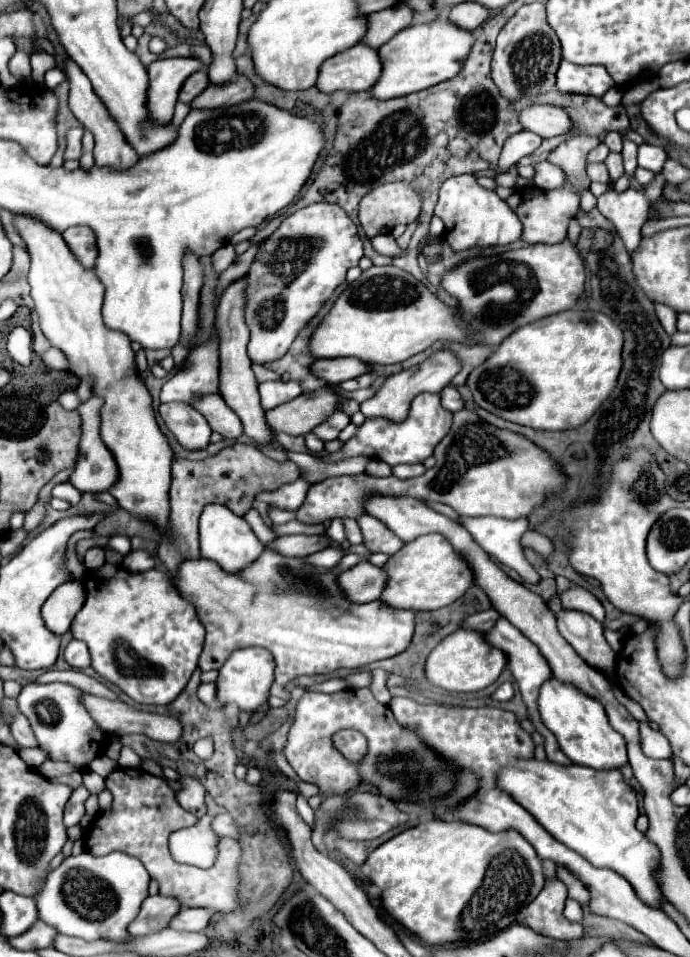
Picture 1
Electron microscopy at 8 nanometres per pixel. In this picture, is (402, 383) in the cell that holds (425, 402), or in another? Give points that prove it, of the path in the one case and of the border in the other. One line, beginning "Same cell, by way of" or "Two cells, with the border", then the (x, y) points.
Two cells, with the border (367, 418), (387, 419), (393, 422), (405, 421), (416, 395), (423, 392), (439, 393)

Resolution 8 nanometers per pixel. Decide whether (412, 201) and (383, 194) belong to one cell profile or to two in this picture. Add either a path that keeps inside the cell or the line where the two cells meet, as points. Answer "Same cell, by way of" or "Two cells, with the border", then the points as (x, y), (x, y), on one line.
Same cell, by way of (395, 204)

